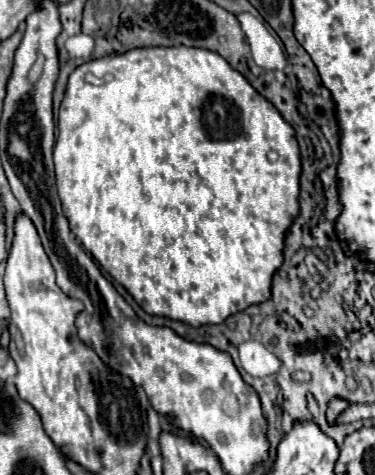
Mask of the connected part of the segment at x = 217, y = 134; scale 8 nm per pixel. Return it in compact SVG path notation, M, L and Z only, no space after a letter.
M148 46L132 48L124 54L108 54L102 60L108 62L108 68L102 66L102 72L110 74L112 80L102 86L94 86L84 80L86 72L90 72L90 64L102 64L98 60L78 66L68 78L58 114L58 138L54 146L56 186L74 236L94 256L94 260L98 260L100 268L122 284L148 314L166 316L190 326L204 326L220 324L228 316L268 300L272 274L282 264L284 232L288 230L288 224L292 224L292 212L296 212L300 190L300 150L292 126L218 52L186 46Z

